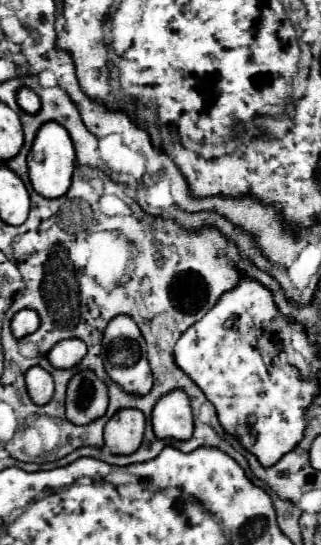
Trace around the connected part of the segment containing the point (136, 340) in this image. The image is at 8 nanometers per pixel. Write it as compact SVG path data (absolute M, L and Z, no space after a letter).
M118 315L108 323L102 339L102 357L104 357L104 369L108 377L126 393L130 395L148 395L152 389L152 371L146 359L146 341L134 323L134 319L128 319L126 315Z

